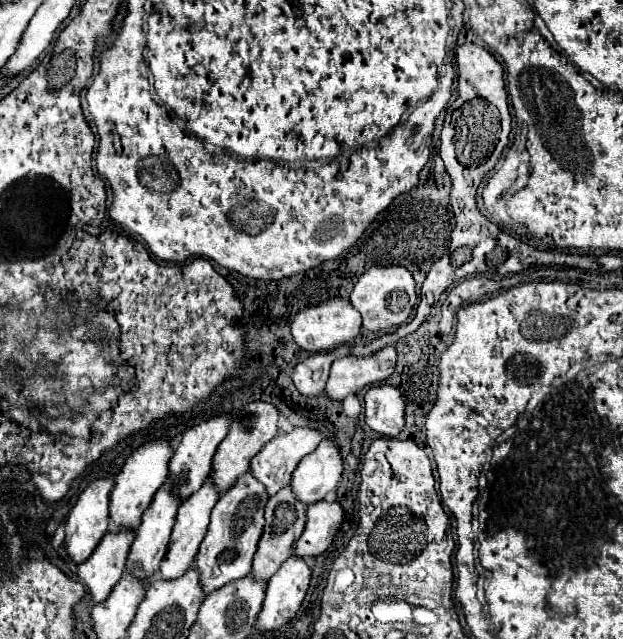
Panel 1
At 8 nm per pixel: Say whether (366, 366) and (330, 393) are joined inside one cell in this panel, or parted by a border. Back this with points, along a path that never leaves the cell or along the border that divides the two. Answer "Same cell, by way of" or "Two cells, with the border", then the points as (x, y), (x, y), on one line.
Same cell, by way of (349, 376)

